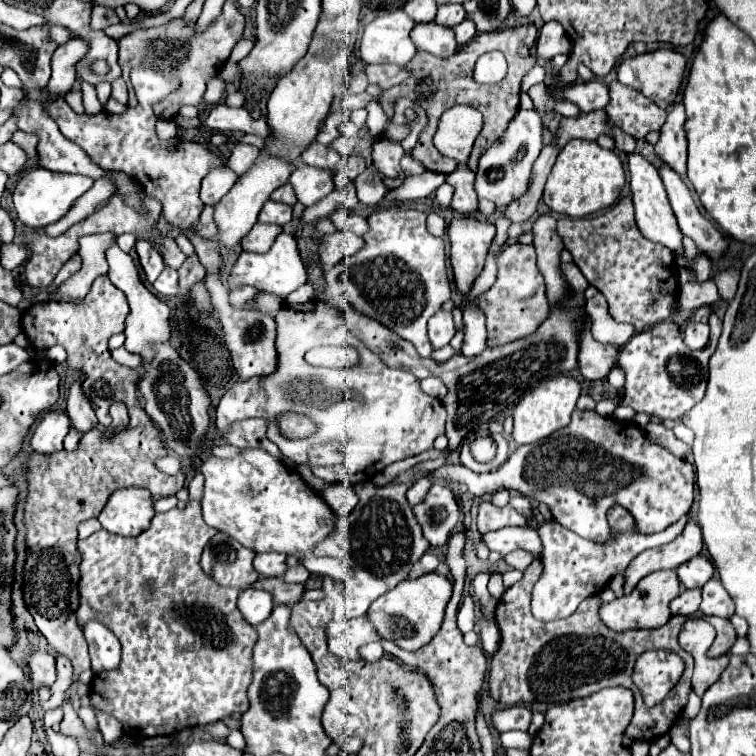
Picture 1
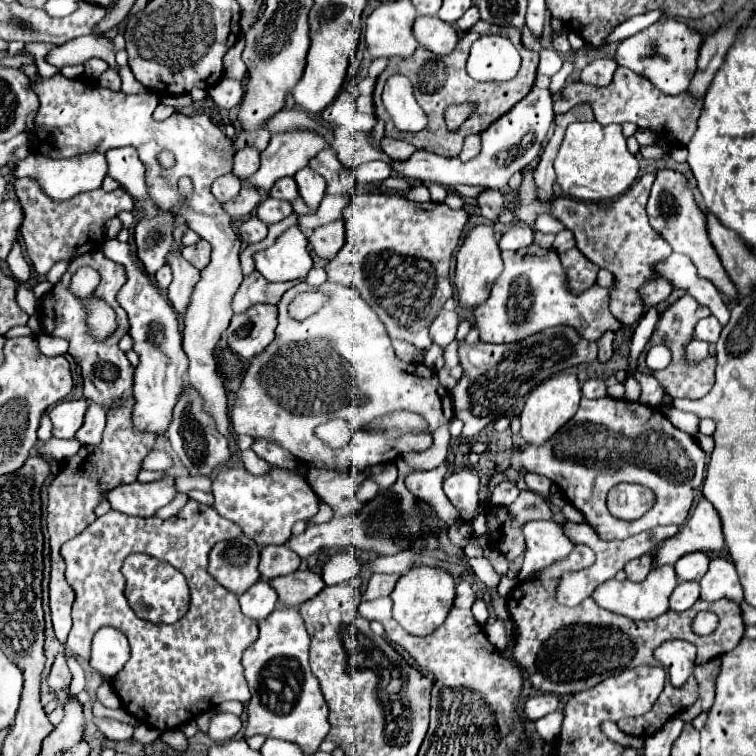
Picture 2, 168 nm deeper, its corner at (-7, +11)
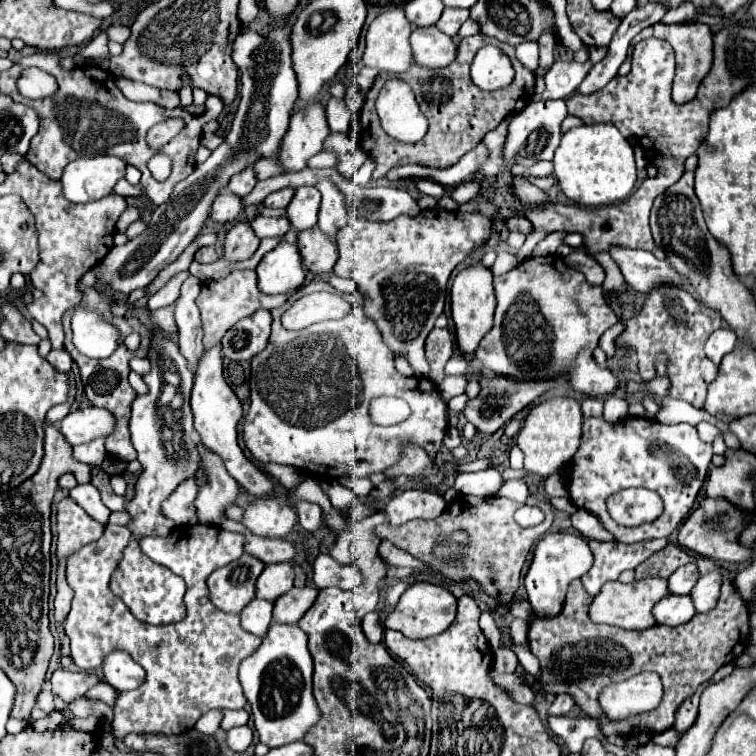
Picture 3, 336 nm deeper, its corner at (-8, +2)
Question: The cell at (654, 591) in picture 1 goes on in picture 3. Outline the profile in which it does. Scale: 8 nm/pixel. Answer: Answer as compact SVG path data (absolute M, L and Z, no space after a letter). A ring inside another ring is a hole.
M648 577L648 579L632 581L632 583L610 581L594 597L594 601L590 605L590 619L594 623L616 625L622 629L648 629L648 627L656 625L656 621L652 617L652 607L666 595L668 595L668 581L666 579Z

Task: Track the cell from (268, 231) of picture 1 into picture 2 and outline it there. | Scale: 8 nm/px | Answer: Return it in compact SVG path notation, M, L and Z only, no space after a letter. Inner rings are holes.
M251 216L249 220L245 220L241 226L239 226L239 234L241 234L241 240L245 244L255 244L255 242L261 242L269 232L269 226L263 224L257 216Z

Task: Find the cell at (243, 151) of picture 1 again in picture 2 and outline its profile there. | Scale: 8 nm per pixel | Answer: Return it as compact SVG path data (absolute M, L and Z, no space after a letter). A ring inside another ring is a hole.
M243 148L235 154L235 166L233 166L233 174L239 176L241 182L245 182L251 174L255 174L259 170L259 150L255 148Z

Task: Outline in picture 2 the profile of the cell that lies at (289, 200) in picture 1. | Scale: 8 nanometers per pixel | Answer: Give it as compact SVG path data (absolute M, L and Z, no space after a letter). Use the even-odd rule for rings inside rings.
M281 178L275 182L275 186L271 188L271 196L273 198L279 198L279 200L295 200L299 198L299 192L297 192L297 184L293 178Z

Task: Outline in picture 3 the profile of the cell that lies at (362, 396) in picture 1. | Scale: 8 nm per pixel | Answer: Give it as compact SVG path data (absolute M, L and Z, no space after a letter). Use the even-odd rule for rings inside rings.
M312 281L310 285L300 287L282 307L276 307L272 313L272 335L262 353L252 359L250 375L250 411L242 423L242 439L248 451L262 463L280 463L292 465L314 477L344 477L356 475L366 477L374 471L384 471L400 459L400 443L412 439L416 445L424 447L430 457L442 445L442 439L448 431L446 405L440 399L434 383L422 377L404 377L394 367L394 355L384 345L376 323L364 315L364 299L360 293L340 293L324 281ZM330 291L344 297L350 303L350 311L344 319L338 321L320 321L302 331L288 331L282 327L280 317L290 307L292 301L306 293ZM394 395L406 399L412 413L406 421L392 427L378 427L370 421L368 407L374 397Z

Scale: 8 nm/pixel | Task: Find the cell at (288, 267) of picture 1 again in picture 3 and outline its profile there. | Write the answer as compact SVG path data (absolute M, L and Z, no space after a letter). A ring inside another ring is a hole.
M280 243L268 251L256 267L258 289L266 295L290 293L304 281L304 269L296 245Z

